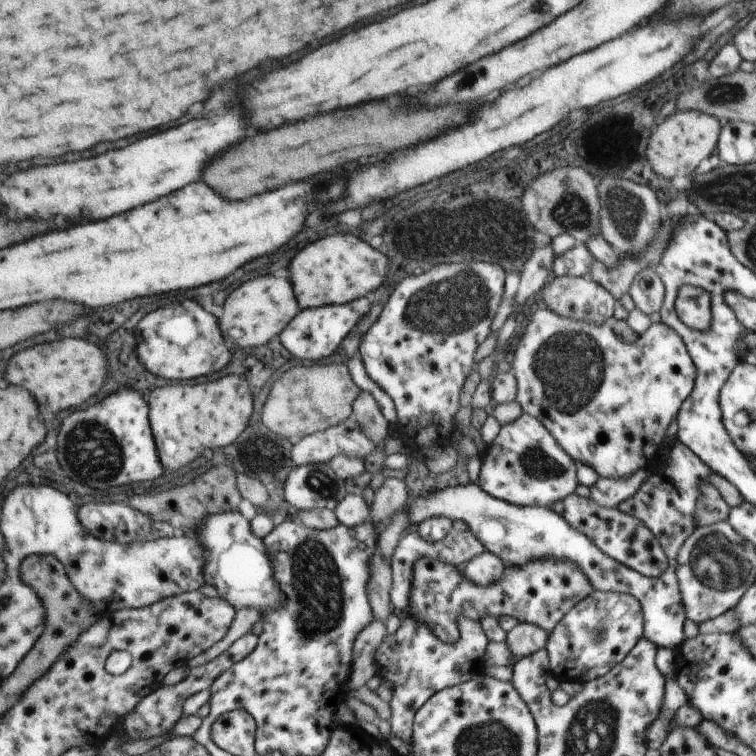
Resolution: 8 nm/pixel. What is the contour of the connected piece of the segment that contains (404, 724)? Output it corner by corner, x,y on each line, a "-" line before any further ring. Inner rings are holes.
411,616
403,618
399,631
395,635
387,636
377,661
381,664
384,679
388,679
394,687
394,693
388,700
391,715
391,734
401,742
409,744
412,739
412,722
416,712
442,688
455,686
476,676
482,675
484,668
484,651
487,650
488,638
481,628
480,621
460,619
461,636
453,644
445,644
429,625
413,620

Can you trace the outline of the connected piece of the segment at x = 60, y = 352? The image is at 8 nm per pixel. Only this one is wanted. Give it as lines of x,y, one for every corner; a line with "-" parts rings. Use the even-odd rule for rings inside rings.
63,338
51,344
33,346
13,356
7,380
11,384
29,388
33,396
37,396
43,412
51,410
57,414
61,410
83,406
89,402
89,398
103,390
109,376
109,358
97,344
79,338

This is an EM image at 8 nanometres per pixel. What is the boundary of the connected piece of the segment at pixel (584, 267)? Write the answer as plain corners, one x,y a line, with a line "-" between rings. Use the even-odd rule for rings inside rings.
576,243
567,252
552,260
552,276
586,276
593,260
584,243

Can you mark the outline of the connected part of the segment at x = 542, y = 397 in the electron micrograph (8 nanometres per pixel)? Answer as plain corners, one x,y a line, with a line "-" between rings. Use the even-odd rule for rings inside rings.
545,306
539,309
533,308
530,320
515,344
511,368
516,375
516,401
522,412
541,420
541,424
545,424
544,427
549,432
553,432
553,436
557,436
557,440
561,440
560,447
565,448
565,452
569,452
569,456
574,461
590,466
597,476
611,478
611,480
627,478
633,472
645,469
645,464
651,460
651,456
655,454
655,450
663,438
663,432
675,418
681,402
689,396
695,382
695,366
687,354
685,344
668,325
661,322
650,323
649,328
643,334
638,335
637,340
629,344
629,340
621,340
621,336
617,336
617,328
613,328
613,321
605,324
587,324
583,320
571,320
567,316
557,316
557,313

